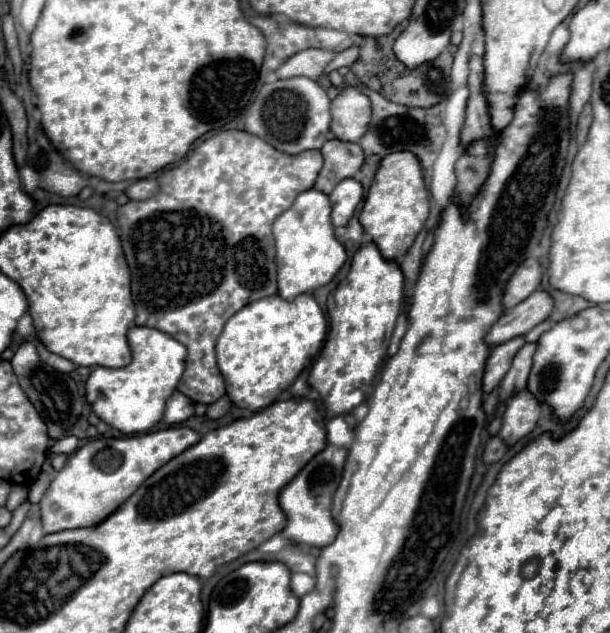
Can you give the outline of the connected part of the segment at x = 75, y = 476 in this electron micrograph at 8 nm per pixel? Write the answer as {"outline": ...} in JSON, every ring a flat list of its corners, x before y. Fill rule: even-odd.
{"outline":[[174,426,138,436,104,438,104,440,96,438,86,442,70,456,66,466,56,474,44,498,40,500,44,532,60,532,100,524,126,498,130,498,148,476,152,476,176,454,182,454,188,446,194,446,198,440,200,434,196,430,188,426],[102,452,104,452,104,464,102,464]]}

